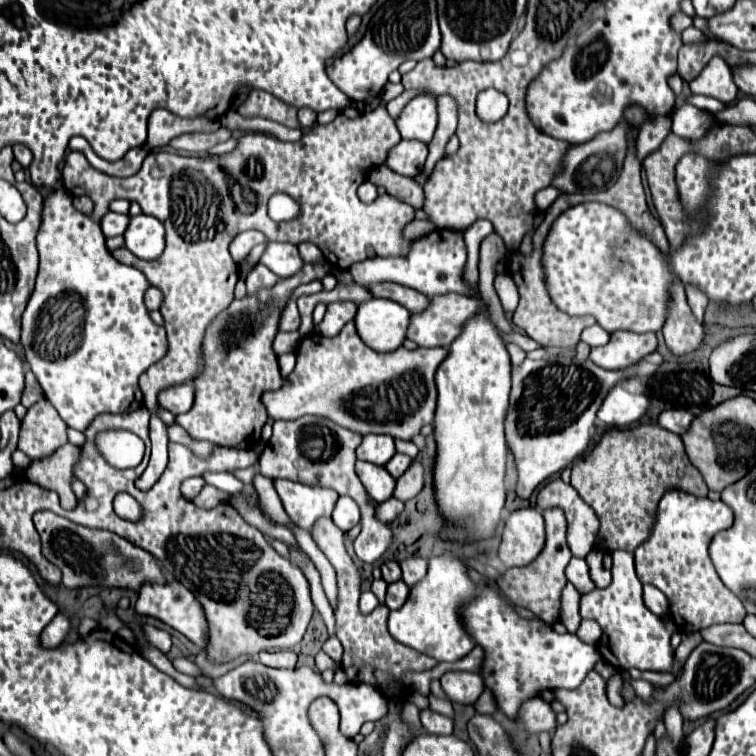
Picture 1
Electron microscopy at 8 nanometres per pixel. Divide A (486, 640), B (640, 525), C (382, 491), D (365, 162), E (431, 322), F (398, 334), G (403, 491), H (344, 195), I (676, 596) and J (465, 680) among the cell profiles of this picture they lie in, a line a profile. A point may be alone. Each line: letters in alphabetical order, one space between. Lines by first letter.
A
B
C
D H
E
F
G
I
J

